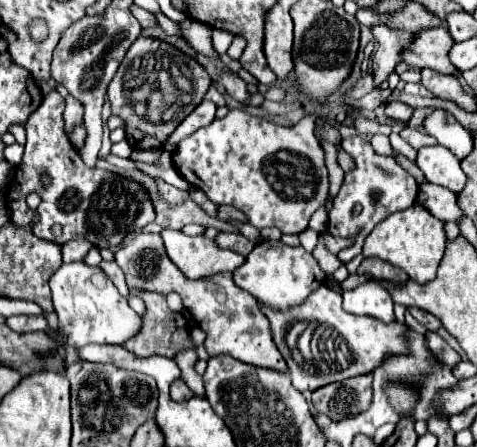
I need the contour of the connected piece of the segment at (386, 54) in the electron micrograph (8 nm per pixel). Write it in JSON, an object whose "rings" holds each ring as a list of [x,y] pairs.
{"rings":[[[382,25],[372,27],[372,33],[376,41],[380,43],[374,59],[372,59],[372,75],[374,75],[374,87],[380,87],[388,79],[388,75],[402,63],[402,53],[410,47],[410,41],[414,39],[414,33],[406,31],[394,31]]]}

